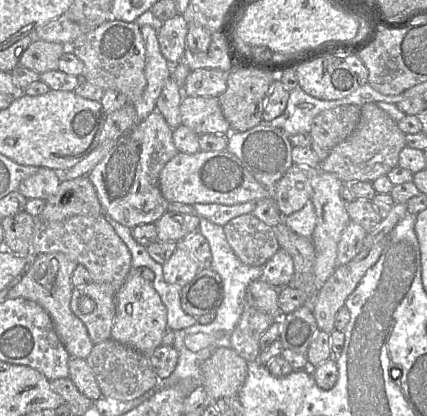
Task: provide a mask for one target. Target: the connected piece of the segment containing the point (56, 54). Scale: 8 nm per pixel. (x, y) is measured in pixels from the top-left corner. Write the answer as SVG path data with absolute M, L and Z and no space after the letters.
M43 40L32 41L22 54L19 65L39 74L57 70L59 58L69 51L68 46L61 43Z

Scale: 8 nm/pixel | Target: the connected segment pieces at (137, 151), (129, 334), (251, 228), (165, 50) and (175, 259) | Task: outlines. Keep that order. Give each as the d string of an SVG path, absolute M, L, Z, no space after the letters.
M154 109L143 121L122 134L114 147L88 174L103 212L116 222L132 229L140 224L155 223L167 212L169 202L160 191L158 178L165 164L178 153L173 143L172 131L163 115Z
M132 268L116 294L116 312L110 339L149 354L161 345L167 328L167 310L152 282L145 280Z
M252 213L235 217L222 227L233 253L245 265L263 267L280 249L274 227L266 225Z
M176 15L162 23L157 31L161 54L170 65L177 64L185 52L188 23L183 15Z
M180 244L171 257L162 264L162 268L164 281L180 288L189 283L199 271L195 259Z

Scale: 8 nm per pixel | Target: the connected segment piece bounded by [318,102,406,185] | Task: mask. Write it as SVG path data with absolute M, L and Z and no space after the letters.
M374 102L366 103L361 106L360 119L354 131L319 162L318 169L335 174L345 185L356 181L373 182L399 166L399 154L404 147L405 133L398 123Z

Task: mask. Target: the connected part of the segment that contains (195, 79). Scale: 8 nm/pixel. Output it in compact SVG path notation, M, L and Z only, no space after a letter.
M196 69L187 76L184 96L218 97L227 88L227 73L217 69Z

